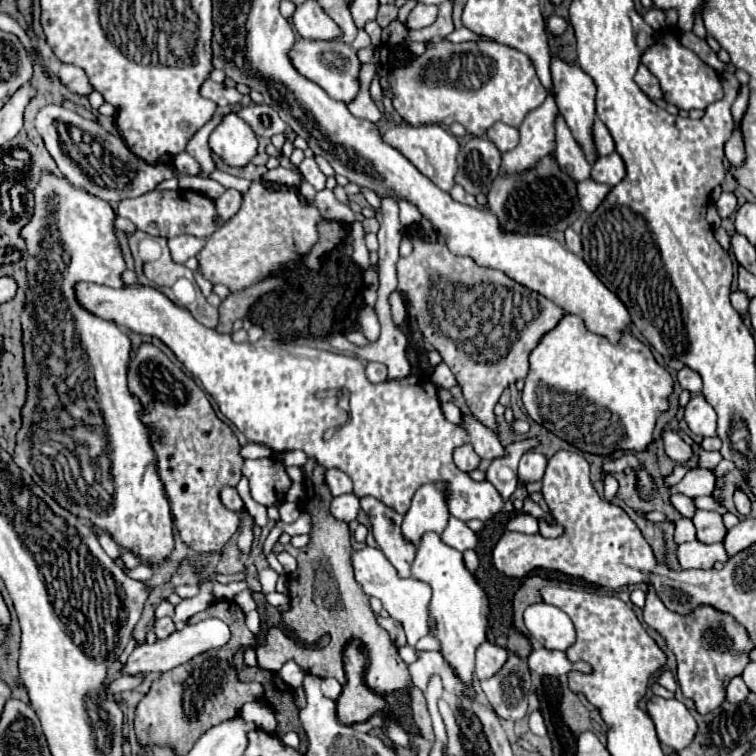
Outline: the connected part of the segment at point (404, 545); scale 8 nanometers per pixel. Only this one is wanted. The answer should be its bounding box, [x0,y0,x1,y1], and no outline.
[361,496,417,578]

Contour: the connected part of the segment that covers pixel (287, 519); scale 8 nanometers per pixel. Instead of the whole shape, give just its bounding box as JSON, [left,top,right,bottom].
[279,501,300,523]

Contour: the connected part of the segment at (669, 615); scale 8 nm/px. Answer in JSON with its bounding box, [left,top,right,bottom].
[643,588,753,714]

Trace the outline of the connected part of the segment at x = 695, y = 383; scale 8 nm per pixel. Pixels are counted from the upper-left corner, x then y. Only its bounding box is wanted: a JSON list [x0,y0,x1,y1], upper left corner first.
[677,366,703,394]

